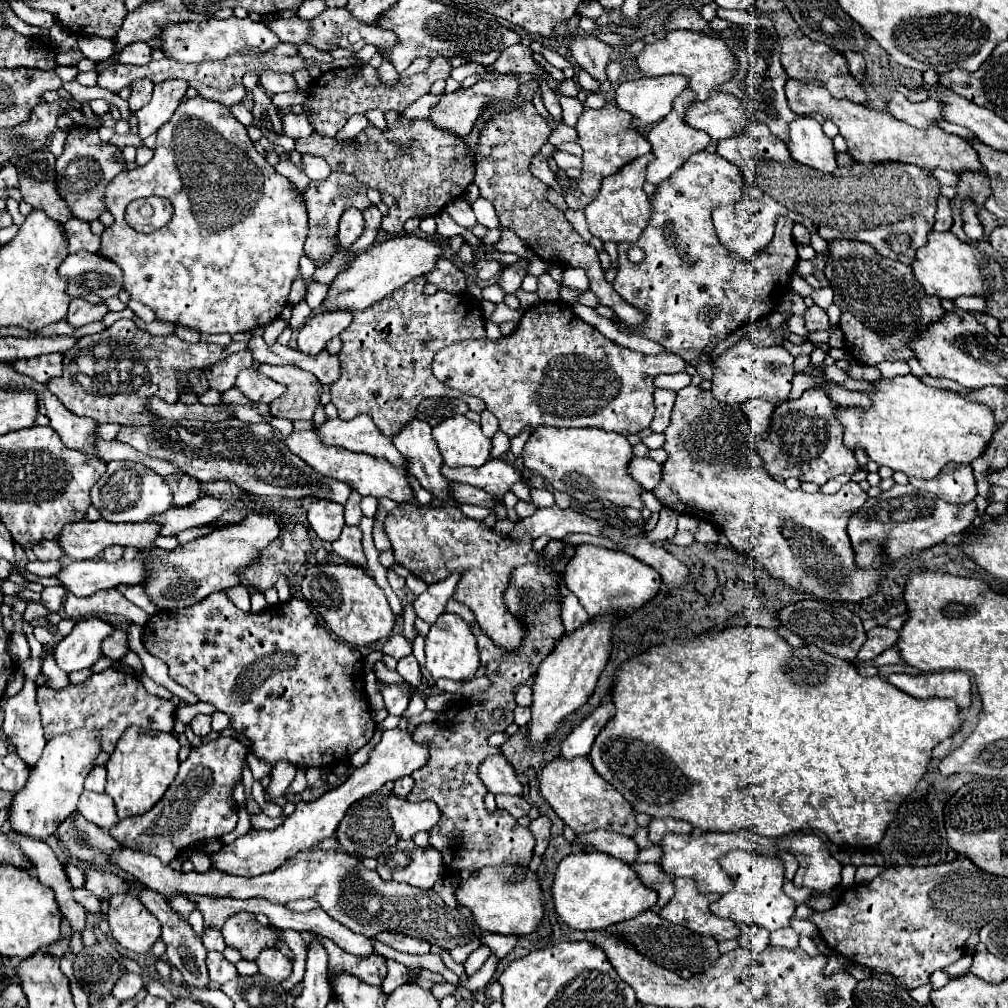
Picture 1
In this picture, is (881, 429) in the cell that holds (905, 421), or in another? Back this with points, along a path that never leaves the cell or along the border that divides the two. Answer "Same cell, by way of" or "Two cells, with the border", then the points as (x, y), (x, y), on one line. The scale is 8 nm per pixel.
Same cell, by way of (893, 428)

